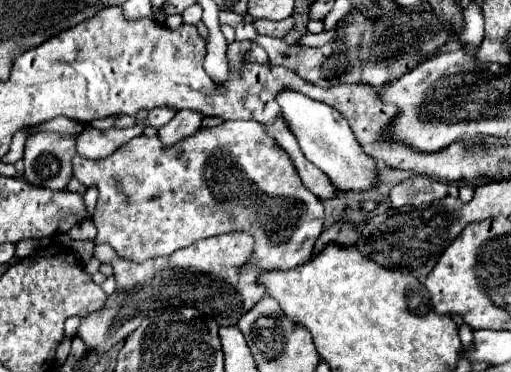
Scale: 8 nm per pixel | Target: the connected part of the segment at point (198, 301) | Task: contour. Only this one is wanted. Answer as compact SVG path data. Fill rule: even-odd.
M244 231L200 239L190 247L174 251L166 257L148 259L146 263L130 263L120 259L108 243L96 245L94 257L98 257L102 263L114 265L114 277L118 287L100 311L82 319L76 335L84 341L88 351L104 355L108 349L112 349L112 345L124 341L140 325L148 311L162 305L186 305L212 317L226 315L226 321L218 321L218 325L236 325L240 317L266 295L266 287L258 283L262 271L258 267L246 265L252 251L254 237Z

